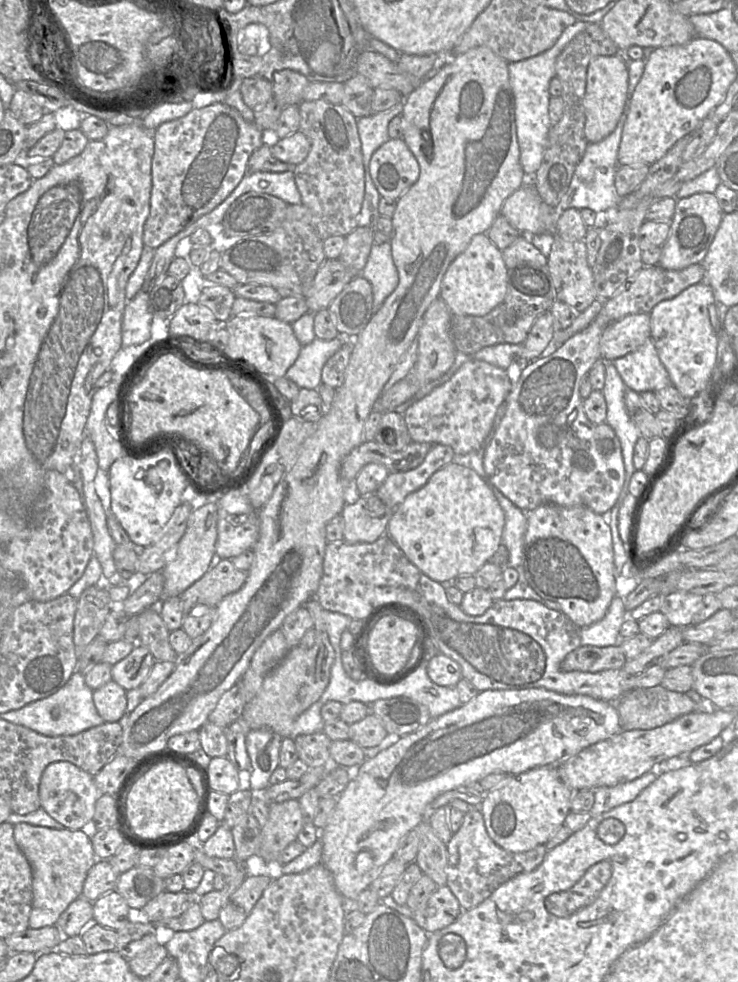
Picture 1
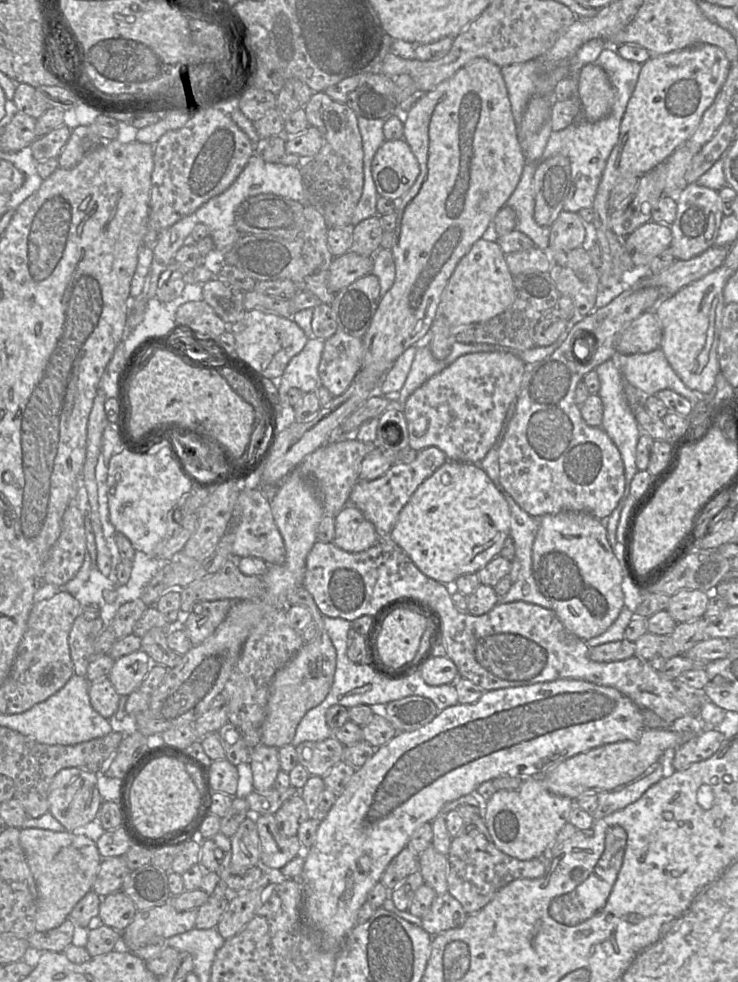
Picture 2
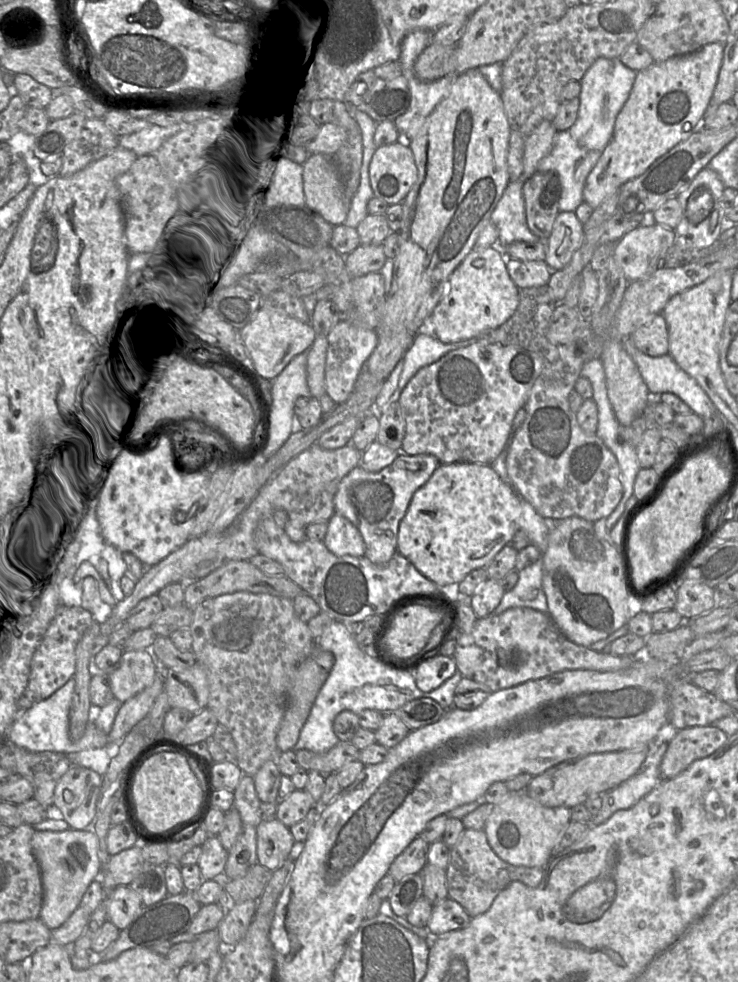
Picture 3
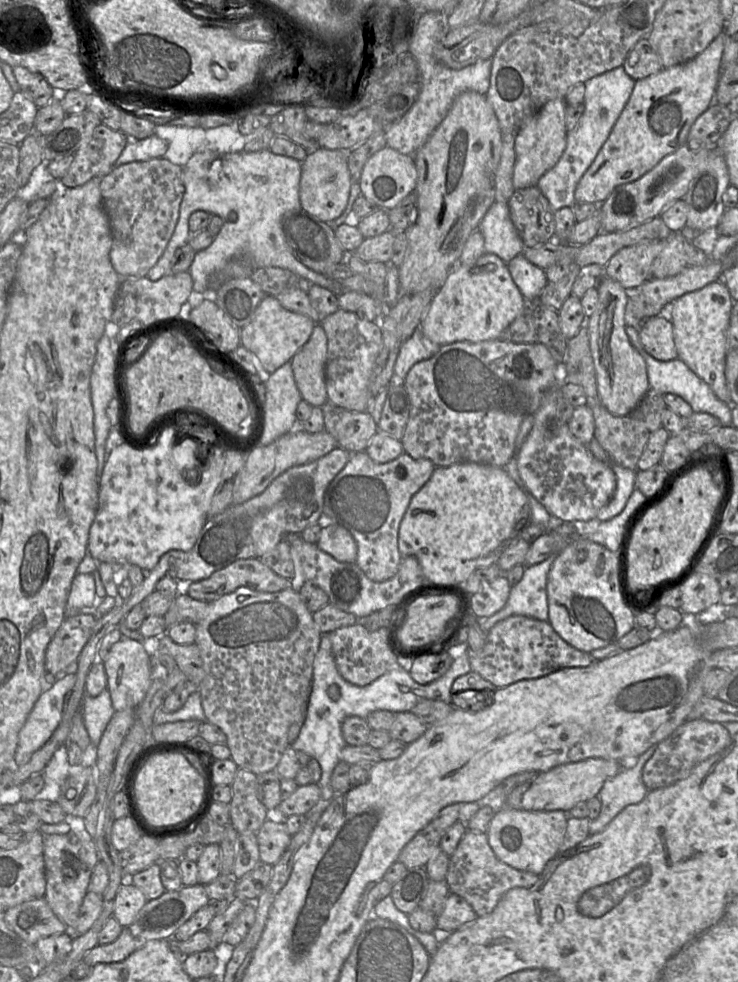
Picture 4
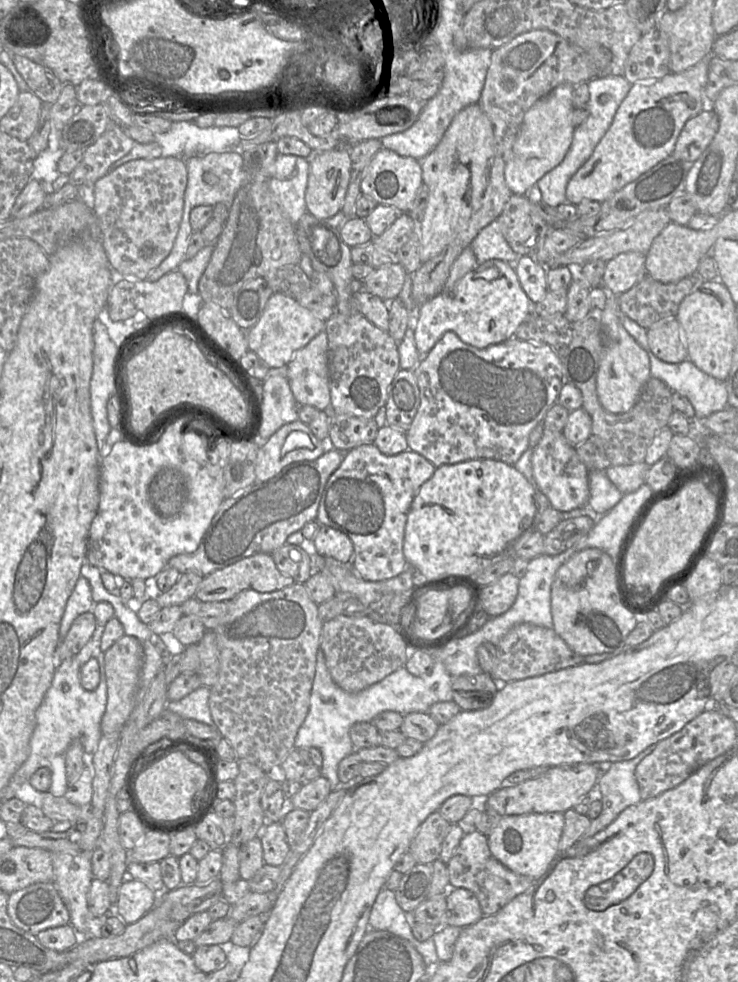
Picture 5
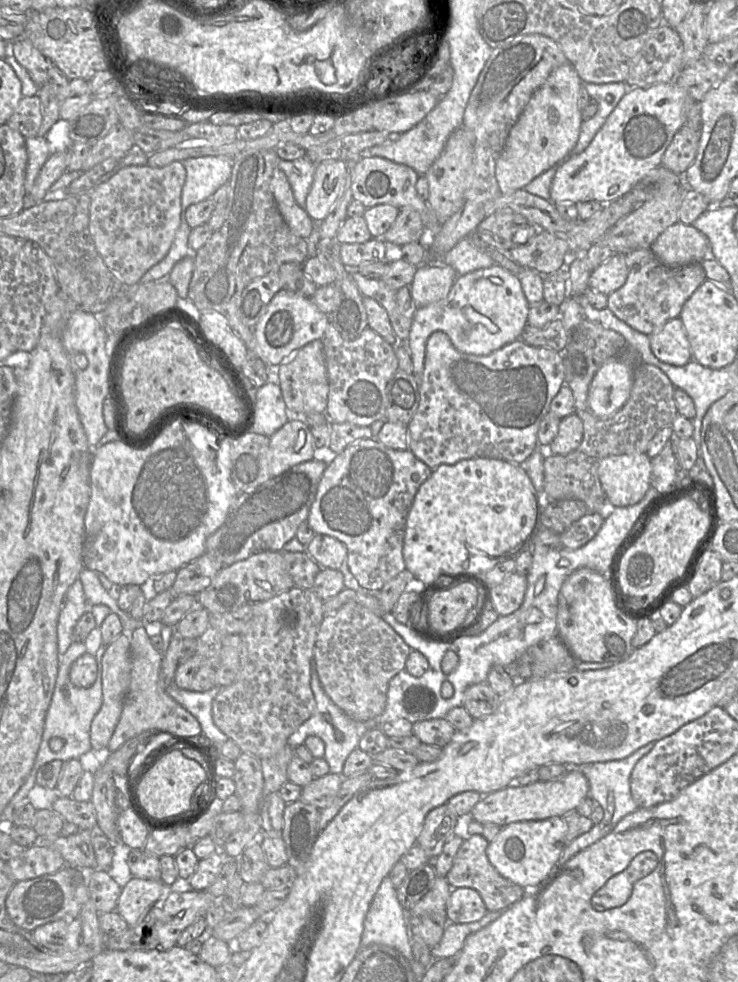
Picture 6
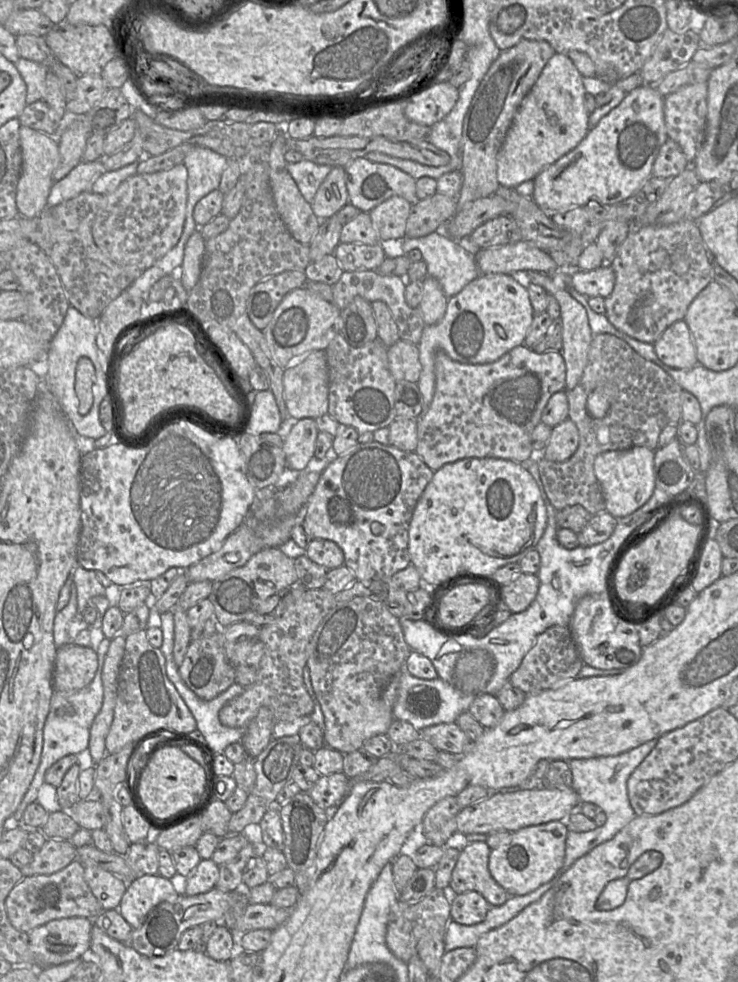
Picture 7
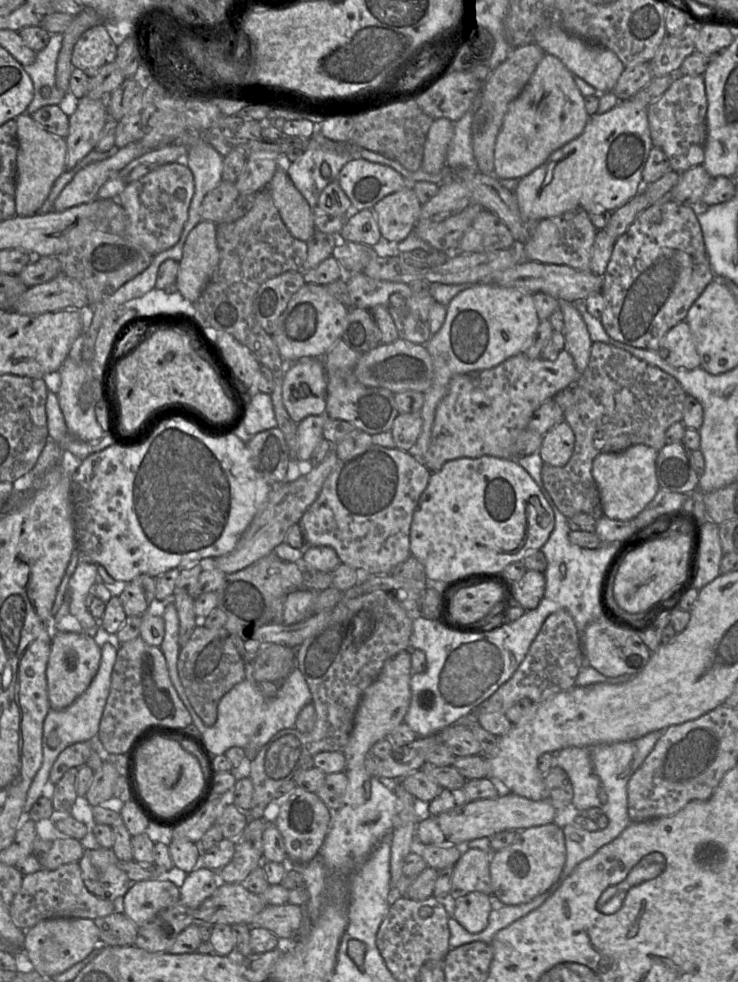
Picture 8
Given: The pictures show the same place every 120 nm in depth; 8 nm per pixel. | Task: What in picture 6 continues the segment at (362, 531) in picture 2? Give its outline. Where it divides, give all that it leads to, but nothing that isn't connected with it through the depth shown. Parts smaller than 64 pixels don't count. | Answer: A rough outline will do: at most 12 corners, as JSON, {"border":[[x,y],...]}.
{"border":[[315,533],[306,552],[322,569],[342,570],[347,547]]}

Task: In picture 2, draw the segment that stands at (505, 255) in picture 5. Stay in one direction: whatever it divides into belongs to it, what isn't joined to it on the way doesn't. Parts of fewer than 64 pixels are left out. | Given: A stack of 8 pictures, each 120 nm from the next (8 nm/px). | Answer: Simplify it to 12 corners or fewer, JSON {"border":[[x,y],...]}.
{"border":[[526,162],[506,205],[516,212],[515,229],[548,251],[550,227],[534,219],[536,164]]}

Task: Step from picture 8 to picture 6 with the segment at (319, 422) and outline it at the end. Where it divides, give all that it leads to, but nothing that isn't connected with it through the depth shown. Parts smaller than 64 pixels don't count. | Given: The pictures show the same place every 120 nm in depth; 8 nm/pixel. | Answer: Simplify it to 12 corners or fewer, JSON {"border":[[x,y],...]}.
{"border":[[304,417],[270,437],[270,475],[314,459]]}

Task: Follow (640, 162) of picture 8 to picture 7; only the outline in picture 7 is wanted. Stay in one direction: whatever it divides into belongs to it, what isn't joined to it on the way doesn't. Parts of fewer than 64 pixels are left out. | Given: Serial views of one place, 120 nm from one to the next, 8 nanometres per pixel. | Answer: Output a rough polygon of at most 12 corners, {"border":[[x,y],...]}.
{"border":[[642,85],[534,179],[555,213],[612,206],[652,176],[664,98]]}

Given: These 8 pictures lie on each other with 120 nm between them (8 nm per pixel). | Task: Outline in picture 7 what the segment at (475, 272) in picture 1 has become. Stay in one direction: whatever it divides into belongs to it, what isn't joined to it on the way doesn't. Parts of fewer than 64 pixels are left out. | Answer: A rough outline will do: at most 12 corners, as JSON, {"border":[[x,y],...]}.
{"border":[[480,275],[417,344],[421,415],[437,350],[487,364],[524,343],[535,315],[516,275]]}

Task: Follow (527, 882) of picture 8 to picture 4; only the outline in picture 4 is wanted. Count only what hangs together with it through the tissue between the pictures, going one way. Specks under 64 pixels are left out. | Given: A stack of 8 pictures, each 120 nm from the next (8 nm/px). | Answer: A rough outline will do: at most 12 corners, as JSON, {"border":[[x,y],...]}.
{"border":[[497,806],[486,834],[500,861],[540,875],[568,813]]}

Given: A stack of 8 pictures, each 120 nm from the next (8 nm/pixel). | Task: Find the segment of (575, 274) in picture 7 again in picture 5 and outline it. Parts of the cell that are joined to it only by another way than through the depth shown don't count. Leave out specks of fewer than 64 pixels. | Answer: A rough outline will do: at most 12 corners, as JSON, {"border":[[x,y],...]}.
{"border":[[626,252],[606,262],[602,287],[619,296],[644,274],[646,255]]}

